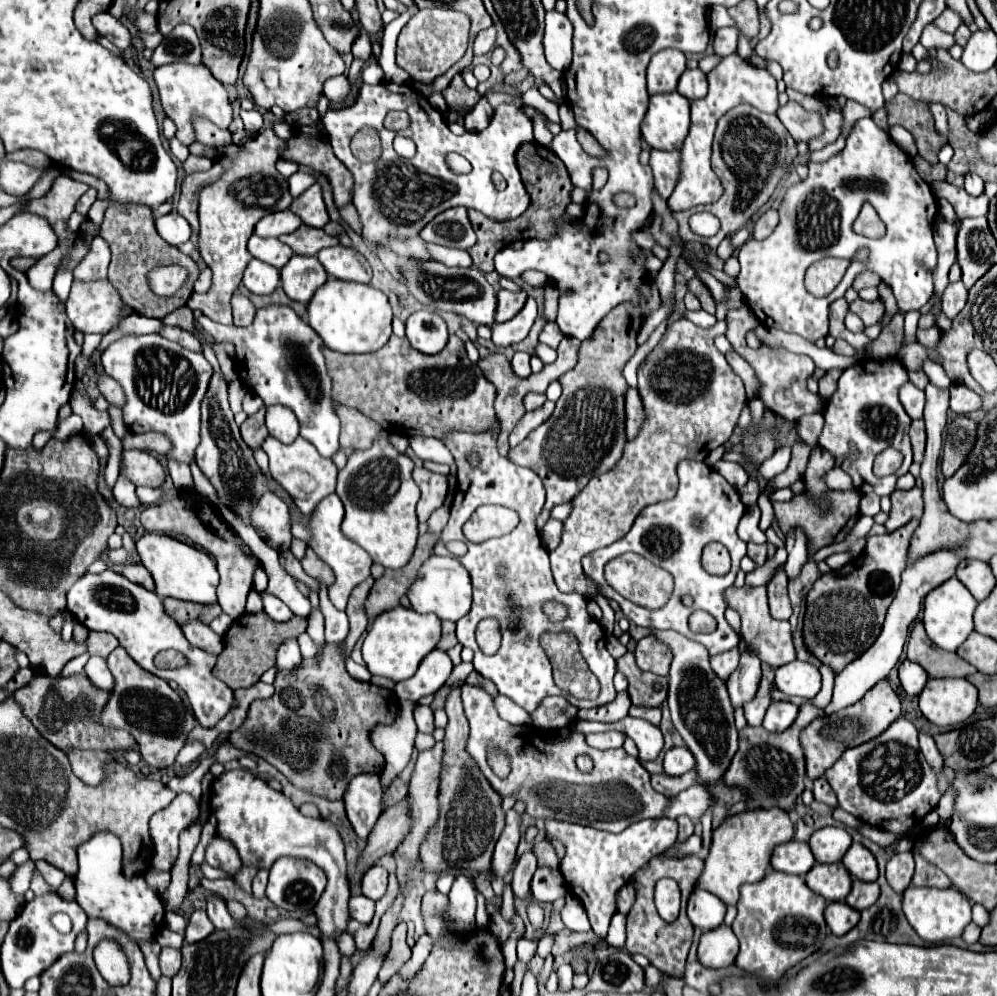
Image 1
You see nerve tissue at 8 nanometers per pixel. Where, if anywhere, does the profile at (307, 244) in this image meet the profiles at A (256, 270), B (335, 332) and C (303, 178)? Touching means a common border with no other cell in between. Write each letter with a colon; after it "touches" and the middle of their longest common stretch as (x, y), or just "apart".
A: apart
B: apart
C: apart

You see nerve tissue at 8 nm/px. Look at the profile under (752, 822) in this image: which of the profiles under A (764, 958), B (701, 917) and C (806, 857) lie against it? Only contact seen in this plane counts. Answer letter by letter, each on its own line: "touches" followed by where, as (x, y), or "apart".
A: touches (750, 882)
B: touches (713, 894)
C: touches (774, 848)

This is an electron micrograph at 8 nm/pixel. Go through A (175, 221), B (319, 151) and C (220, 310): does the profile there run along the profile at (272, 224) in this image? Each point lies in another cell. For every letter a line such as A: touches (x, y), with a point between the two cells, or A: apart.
A: apart
B: apart
C: touches (266, 215)

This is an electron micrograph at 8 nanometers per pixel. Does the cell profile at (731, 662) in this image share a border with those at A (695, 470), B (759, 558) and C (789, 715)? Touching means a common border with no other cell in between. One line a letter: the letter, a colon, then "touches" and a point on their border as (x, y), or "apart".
A: touches (724, 651)
B: apart
C: apart

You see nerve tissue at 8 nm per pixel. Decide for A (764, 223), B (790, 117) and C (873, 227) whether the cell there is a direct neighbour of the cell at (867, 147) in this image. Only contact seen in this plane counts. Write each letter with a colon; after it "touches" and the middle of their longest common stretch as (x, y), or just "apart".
A: touches (772, 232)
B: apart
C: touches (878, 217)

